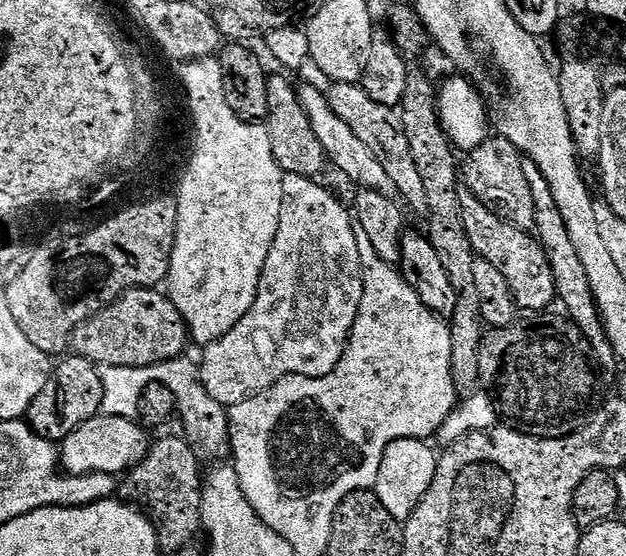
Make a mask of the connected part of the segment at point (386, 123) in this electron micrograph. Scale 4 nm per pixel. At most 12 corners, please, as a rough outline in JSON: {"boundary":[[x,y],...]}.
{"boundary":[[331,83],[332,111],[368,146],[405,207],[426,199],[401,115],[361,83]]}

